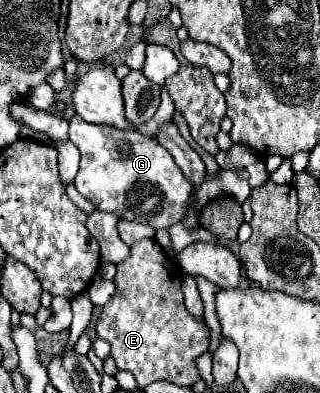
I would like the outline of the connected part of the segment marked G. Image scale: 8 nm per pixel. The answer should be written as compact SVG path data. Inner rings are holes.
M73 116L69 120L69 140L79 148L81 152L81 162L79 162L79 172L75 176L75 188L81 196L85 196L97 210L101 212L111 212L117 218L123 220L135 220L135 222L147 222L153 228L169 228L177 222L181 222L189 210L201 212L203 206L217 198L235 198L239 204L243 204L249 198L251 186L249 186L249 172L241 168L239 172L235 170L219 170L219 174L211 176L205 174L205 180L201 186L193 186L181 172L181 168L175 164L171 154L159 146L153 138L143 136L133 130L117 130L115 126L109 124L91 124L85 122L79 116Z

